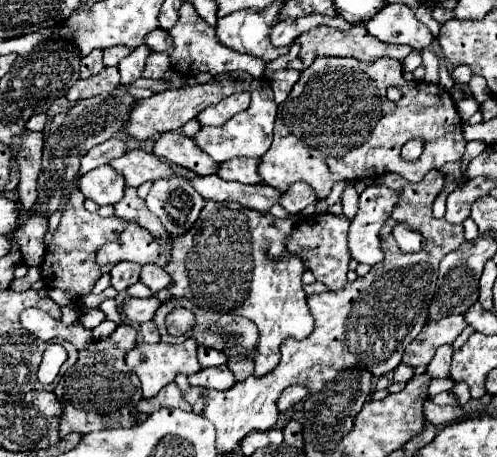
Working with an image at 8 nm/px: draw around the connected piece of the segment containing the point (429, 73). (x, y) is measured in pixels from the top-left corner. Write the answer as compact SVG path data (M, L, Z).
M430 48L420 50L420 54L422 54L422 60L424 60L424 68L426 68L424 80L436 84L438 82L438 56Z

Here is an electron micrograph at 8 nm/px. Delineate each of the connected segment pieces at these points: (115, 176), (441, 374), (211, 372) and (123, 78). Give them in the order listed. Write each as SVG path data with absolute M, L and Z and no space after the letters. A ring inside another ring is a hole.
M98 166L78 178L78 190L96 204L116 204L124 194L124 178L112 166Z
M442 346L434 356L434 362L428 366L428 374L432 378L450 378L450 360L452 360L452 346Z
M224 364L224 366L218 366L218 368L202 368L198 374L190 374L188 382L192 386L228 390L230 386L234 386L234 374Z
M142 44L138 48L134 48L120 64L118 64L118 70L120 70L120 82L122 84L128 84L128 82L134 82L142 76L142 70L144 70L144 62L146 58L150 56L152 48Z

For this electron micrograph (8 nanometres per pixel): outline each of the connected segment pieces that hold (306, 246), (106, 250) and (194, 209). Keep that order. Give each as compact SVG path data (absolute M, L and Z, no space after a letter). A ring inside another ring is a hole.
M312 214L308 218L304 218L294 234L290 236L290 242L286 246L290 246L290 250L294 250L294 254L298 254L300 258L306 258L310 262L312 274L316 276L318 282L326 284L328 290L342 290L346 286L346 274L348 274L348 262L350 262L350 252L346 246L346 230L350 226L348 218L342 216L334 216L334 214Z
M128 224L120 234L120 242L104 244L96 254L96 264L102 270L112 268L118 262L136 262L136 264L158 264L164 266L170 260L170 250L162 250L146 230L140 230L138 224Z
M172 174L170 178L160 178L152 184L146 206L160 218L168 234L184 234L198 218L204 198L194 190L190 176Z

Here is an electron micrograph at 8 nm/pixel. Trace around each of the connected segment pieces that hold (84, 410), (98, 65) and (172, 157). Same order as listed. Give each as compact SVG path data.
M120 324L112 336L92 342L88 348L78 352L78 360L60 378L54 394L62 404L60 416L60 436L70 432L88 434L94 430L134 426L136 424L136 404L142 400L140 380L124 364L124 356L136 344L136 330L130 324Z
M94 50L90 56L86 56L82 60L82 66L80 66L80 78L90 78L94 74L98 74L100 70L104 70L104 64L102 64L102 52L100 50Z
M180 132L162 134L154 144L154 154L160 158L166 158L172 164L188 168L188 170L196 172L198 176L216 174L216 168L218 168L218 164L206 152L202 152L192 142L192 138L180 134Z

